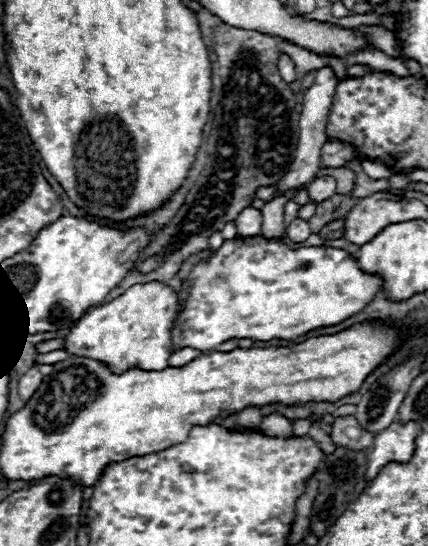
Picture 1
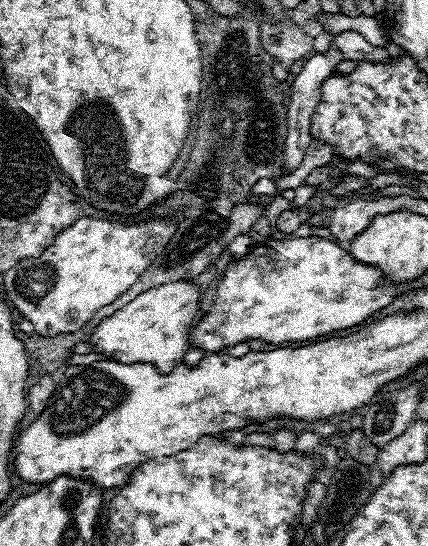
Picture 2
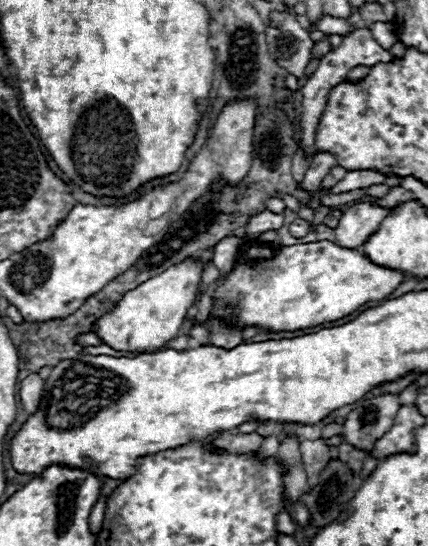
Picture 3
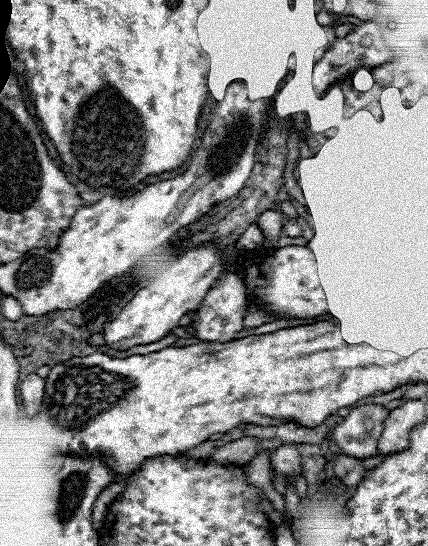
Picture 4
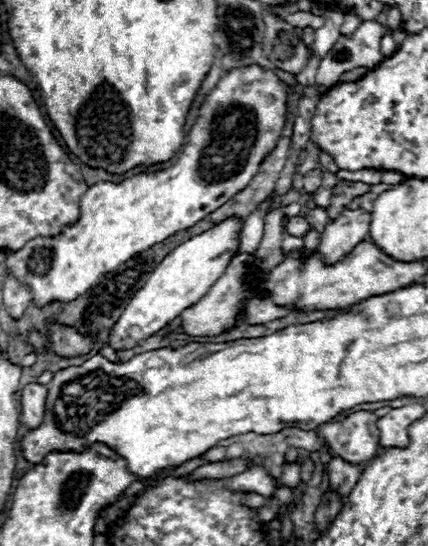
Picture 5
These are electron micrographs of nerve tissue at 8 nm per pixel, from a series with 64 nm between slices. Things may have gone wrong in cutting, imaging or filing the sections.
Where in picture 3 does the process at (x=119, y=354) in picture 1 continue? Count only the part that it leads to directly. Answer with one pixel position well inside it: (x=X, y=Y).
(x=148, y=319)

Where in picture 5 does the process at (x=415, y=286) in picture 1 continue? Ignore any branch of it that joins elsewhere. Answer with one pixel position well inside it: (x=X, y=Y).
(x=412, y=222)

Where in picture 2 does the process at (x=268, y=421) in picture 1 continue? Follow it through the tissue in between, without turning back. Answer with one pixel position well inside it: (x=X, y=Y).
(x=285, y=440)

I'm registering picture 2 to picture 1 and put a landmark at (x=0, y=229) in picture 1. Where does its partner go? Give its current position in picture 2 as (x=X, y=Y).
(x=11, y=235)

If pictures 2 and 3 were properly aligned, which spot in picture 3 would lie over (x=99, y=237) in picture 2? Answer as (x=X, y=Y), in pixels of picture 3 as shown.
(x=88, y=231)

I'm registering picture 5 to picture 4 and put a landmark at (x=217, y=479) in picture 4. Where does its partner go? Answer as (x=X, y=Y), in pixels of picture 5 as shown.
(x=225, y=483)

